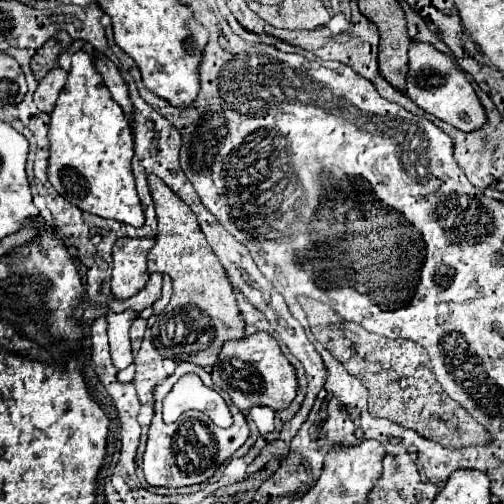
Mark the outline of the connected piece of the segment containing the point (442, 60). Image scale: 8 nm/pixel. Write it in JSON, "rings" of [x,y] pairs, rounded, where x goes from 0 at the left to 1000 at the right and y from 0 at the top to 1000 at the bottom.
{"rings":[[[819,83],[812,91],[812,143],[808,143],[804,187],[847,226],[859,226],[863,234],[903,250],[907,258],[938,262],[966,242],[962,218],[927,151],[903,131],[903,123],[887,107],[871,103],[855,87]]]}

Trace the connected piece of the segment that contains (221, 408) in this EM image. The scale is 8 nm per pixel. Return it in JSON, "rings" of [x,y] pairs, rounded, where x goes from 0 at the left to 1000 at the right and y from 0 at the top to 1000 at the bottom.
{"rings":[[[367,742],[331,782],[323,802],[323,833],[339,841],[371,813],[395,813],[411,821],[438,849],[462,841],[454,806],[442,786],[431,774],[411,770],[391,742]]]}

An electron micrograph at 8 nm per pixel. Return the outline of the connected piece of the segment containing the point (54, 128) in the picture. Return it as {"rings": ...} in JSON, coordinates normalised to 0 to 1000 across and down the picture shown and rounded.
{"rings":[[[161,99],[141,119],[137,155],[101,222],[97,361],[153,413],[276,452],[284,448],[284,413],[260,341],[260,250],[240,210],[220,194],[181,111]]]}

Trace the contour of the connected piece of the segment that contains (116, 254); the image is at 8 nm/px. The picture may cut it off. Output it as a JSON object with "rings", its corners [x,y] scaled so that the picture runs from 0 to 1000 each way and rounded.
{"rings":[[[236,472],[222,492],[220,579],[252,595],[280,579],[296,556],[292,504],[308,472]]]}

